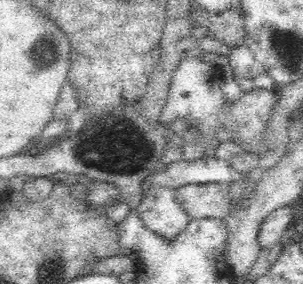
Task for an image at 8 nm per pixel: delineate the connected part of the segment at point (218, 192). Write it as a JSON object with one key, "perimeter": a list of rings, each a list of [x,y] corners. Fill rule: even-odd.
{"perimeter":[[[187,184],[175,189],[175,199],[191,219],[222,219],[230,207],[229,193],[217,184]]]}

